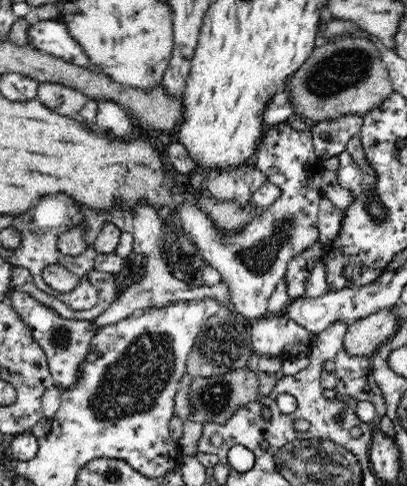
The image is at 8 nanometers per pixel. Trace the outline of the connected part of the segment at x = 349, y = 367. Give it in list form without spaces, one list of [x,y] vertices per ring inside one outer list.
[[[344,347],[335,356],[336,394],[350,396],[354,400],[368,400],[375,406],[375,414],[386,415],[384,395],[373,378],[370,357],[348,355]]]

